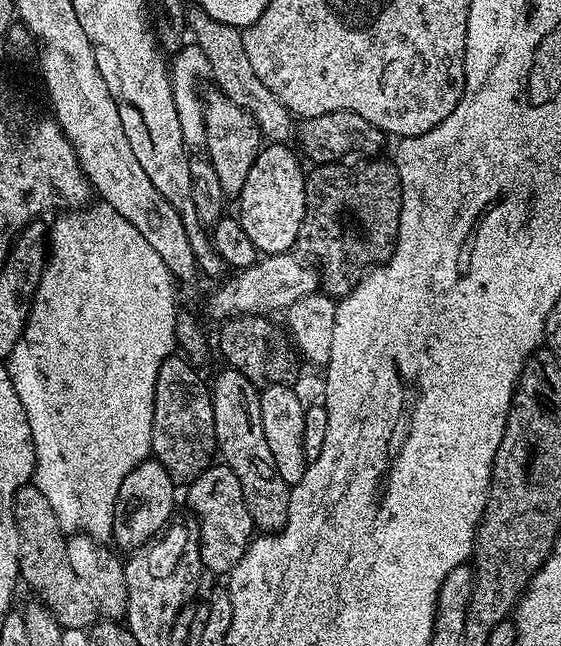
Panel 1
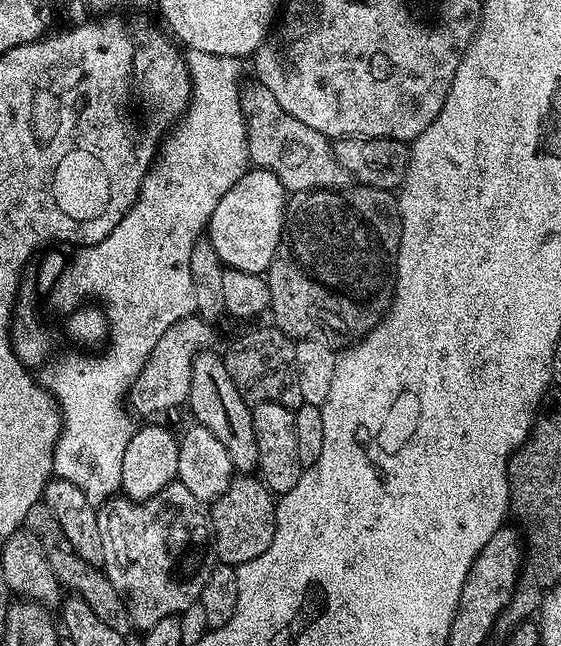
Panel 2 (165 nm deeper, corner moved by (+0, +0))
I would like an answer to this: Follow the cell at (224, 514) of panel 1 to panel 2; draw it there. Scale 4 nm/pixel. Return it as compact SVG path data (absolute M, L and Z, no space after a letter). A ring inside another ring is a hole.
M256 474L233 475L228 489L211 505L212 543L219 563L239 566L266 554L274 542L276 529L276 500L264 481Z

